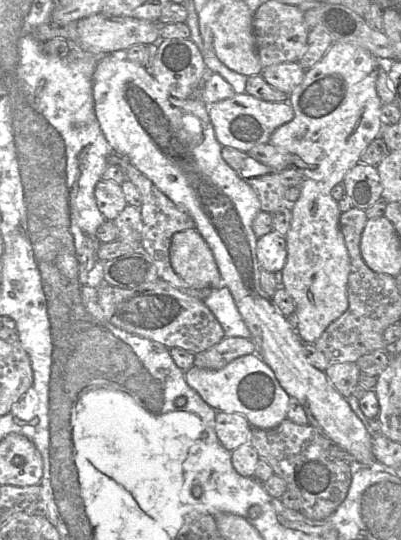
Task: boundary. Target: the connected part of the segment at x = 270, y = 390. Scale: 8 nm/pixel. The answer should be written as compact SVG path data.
M257 354L238 357L218 370L193 366L185 371L185 379L217 412L239 413L253 428L271 429L287 418L290 395L282 388L274 371Z

